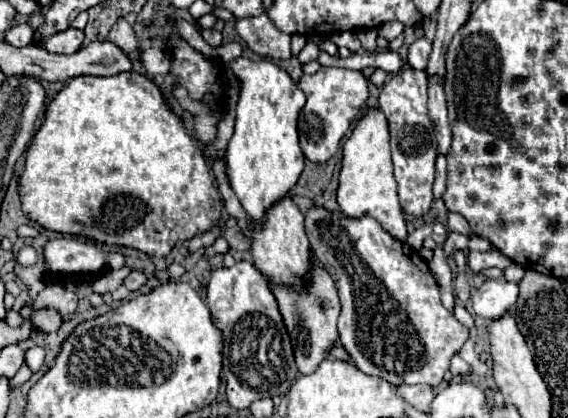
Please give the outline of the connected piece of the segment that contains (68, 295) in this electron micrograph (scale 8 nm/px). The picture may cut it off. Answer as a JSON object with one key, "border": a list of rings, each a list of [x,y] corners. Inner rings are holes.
{"border":[[[47,285],[33,301],[33,309],[53,309],[63,321],[69,321],[77,309],[77,295],[63,285]]]}

